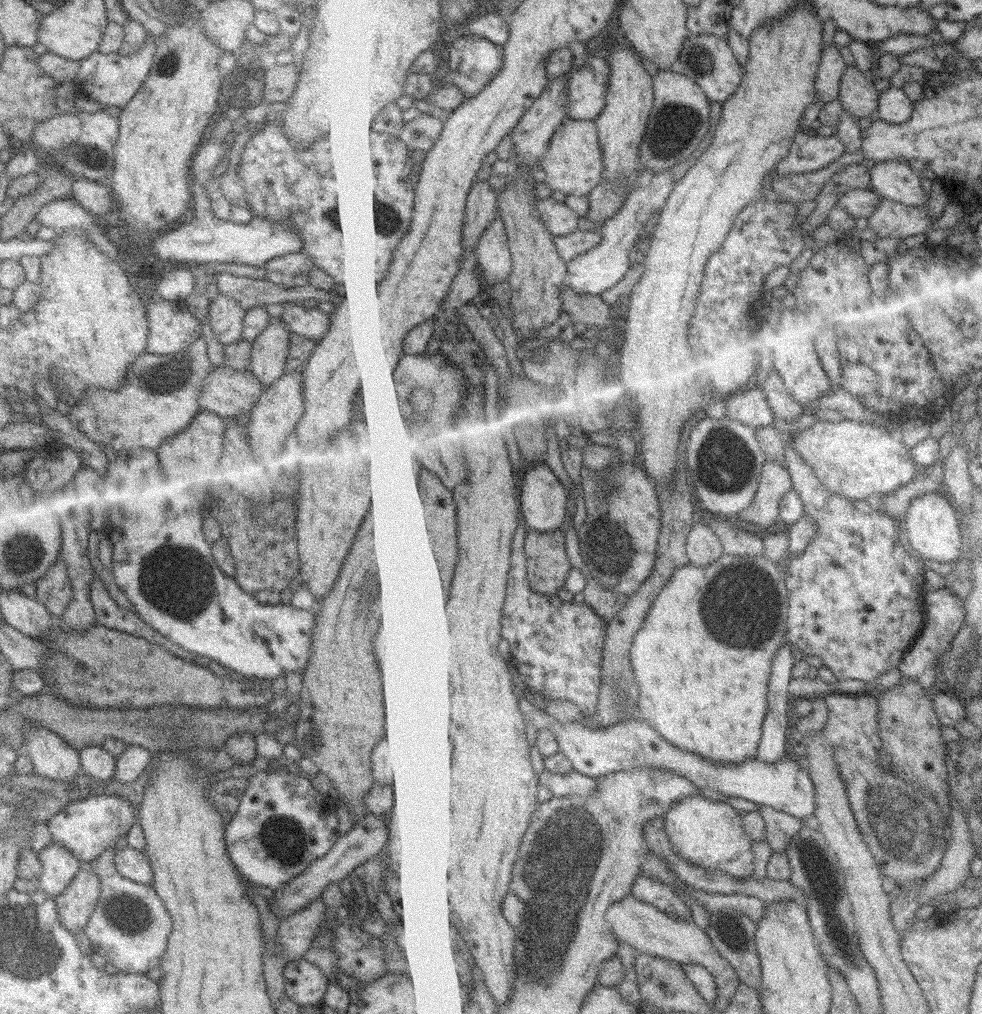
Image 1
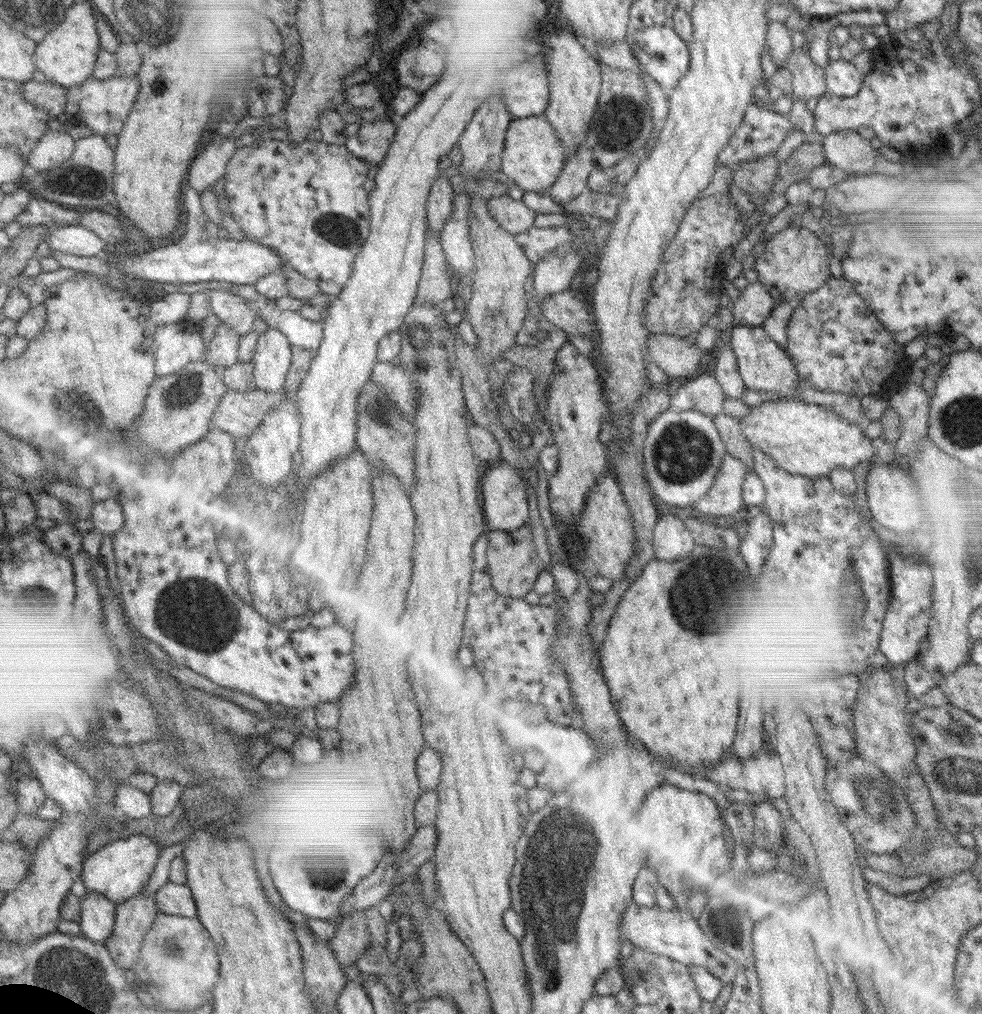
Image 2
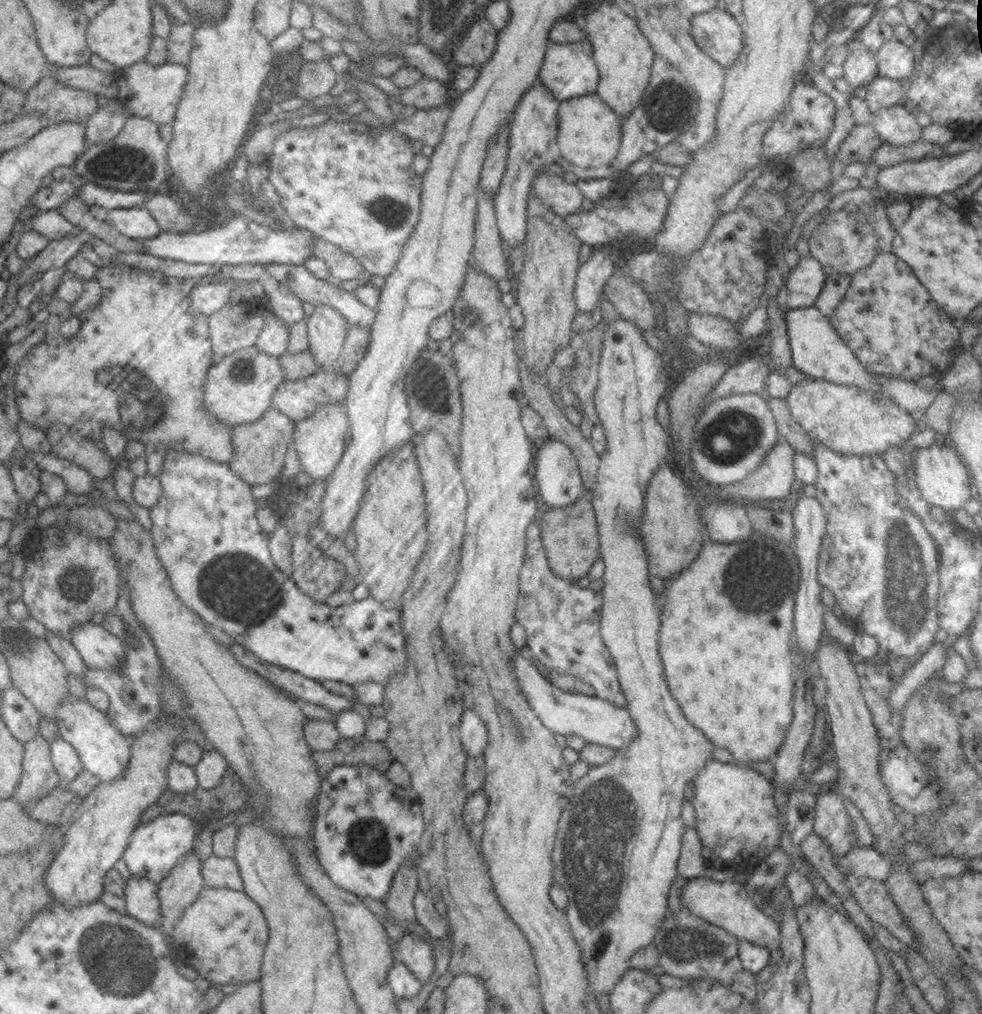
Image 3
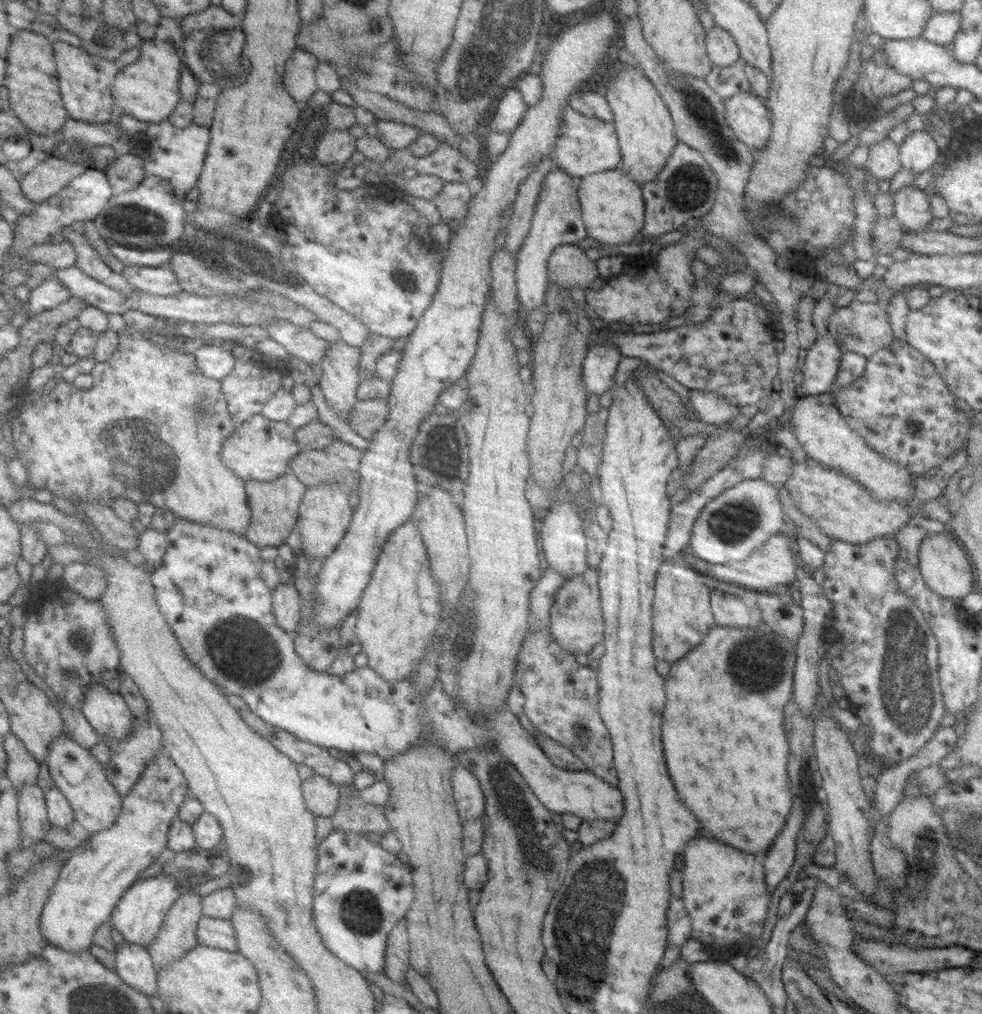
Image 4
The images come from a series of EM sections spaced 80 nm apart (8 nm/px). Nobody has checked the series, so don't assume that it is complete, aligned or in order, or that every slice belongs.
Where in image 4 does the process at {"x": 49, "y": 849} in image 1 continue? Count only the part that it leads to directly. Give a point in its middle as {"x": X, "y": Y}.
{"x": 132, "y": 964}

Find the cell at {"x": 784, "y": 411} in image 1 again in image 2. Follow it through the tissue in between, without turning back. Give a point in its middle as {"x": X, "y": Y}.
{"x": 726, "y": 373}

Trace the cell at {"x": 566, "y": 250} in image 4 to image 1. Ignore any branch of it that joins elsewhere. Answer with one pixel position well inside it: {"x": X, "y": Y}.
{"x": 557, "y": 217}

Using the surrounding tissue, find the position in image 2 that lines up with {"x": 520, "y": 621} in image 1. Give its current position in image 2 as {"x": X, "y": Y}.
{"x": 484, "y": 627}

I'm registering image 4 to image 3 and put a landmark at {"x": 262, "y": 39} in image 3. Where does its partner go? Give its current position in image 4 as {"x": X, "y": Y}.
{"x": 287, "y": 102}

